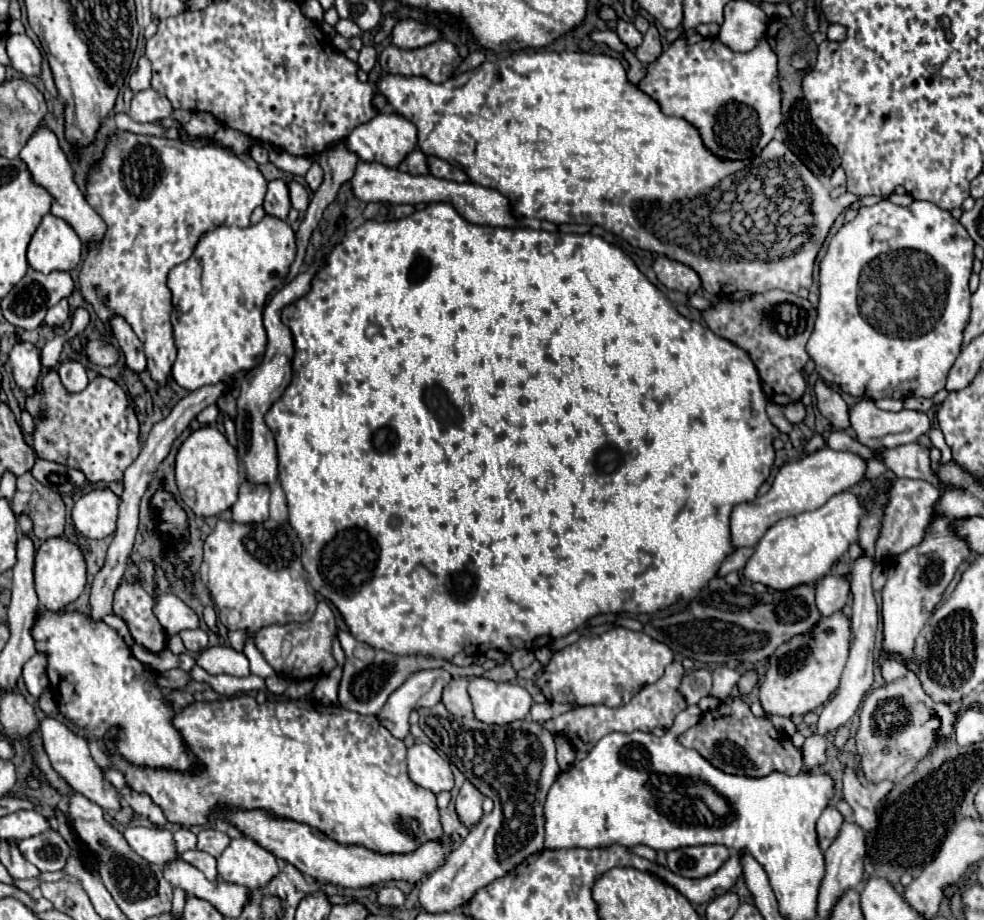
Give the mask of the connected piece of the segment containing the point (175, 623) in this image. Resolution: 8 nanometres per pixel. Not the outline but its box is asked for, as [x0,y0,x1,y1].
[154,595,200,635]

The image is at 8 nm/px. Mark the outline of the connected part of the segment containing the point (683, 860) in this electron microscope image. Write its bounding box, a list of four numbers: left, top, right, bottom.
[666,845,730,879]

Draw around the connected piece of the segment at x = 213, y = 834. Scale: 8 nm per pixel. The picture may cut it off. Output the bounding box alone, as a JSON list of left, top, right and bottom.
[198,829,230,857]

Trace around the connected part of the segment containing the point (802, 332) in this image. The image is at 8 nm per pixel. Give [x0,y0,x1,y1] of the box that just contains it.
[702,289,816,405]

